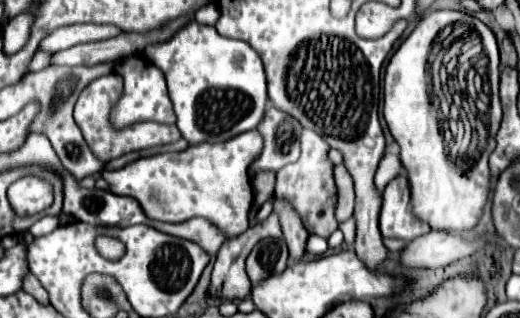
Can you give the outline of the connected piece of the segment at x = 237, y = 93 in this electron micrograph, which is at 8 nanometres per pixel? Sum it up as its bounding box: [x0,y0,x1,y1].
[144,19,268,145]

